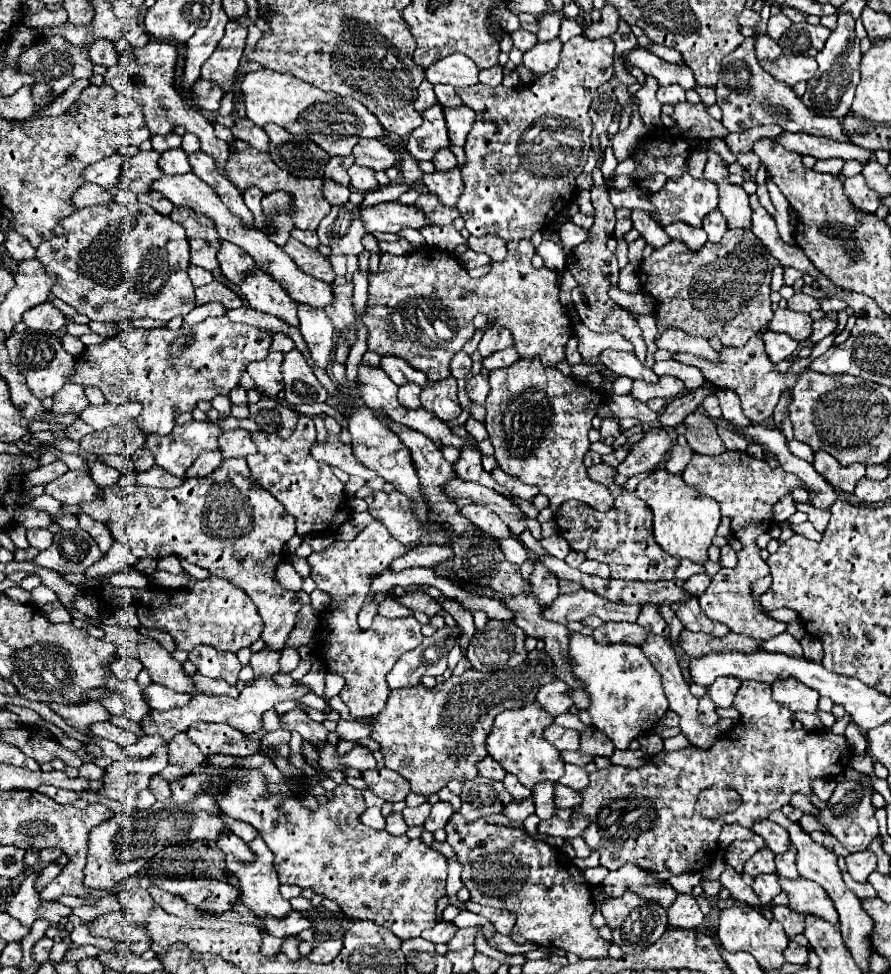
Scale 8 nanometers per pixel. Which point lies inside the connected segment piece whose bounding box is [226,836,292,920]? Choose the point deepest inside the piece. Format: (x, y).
(259, 884)

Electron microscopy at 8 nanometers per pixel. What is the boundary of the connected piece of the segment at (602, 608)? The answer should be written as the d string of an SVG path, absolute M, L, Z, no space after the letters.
M580 590L574 594L560 594L550 604L550 608L544 610L544 616L558 624L578 622L590 614L602 618L604 622L636 622L640 610L642 606L614 604L602 596L596 596L590 590Z

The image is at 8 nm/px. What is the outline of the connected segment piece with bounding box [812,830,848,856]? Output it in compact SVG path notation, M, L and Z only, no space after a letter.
M818 830L818 832L812 832L812 834L814 834L812 838L818 840L818 844L822 844L822 846L826 846L826 848L832 848L838 856L846 856L846 854L848 854L830 832L820 832L820 830Z

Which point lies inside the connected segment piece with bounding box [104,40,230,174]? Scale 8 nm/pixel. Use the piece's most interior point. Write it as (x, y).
(147, 73)

